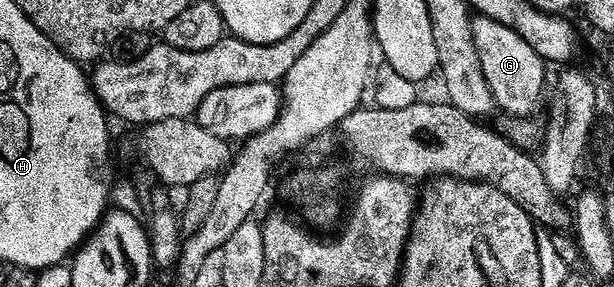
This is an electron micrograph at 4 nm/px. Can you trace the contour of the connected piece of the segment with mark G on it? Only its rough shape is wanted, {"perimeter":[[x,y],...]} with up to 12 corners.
{"perimeter":[[487,16],[476,50],[494,103],[510,118],[542,104],[548,65]]}

